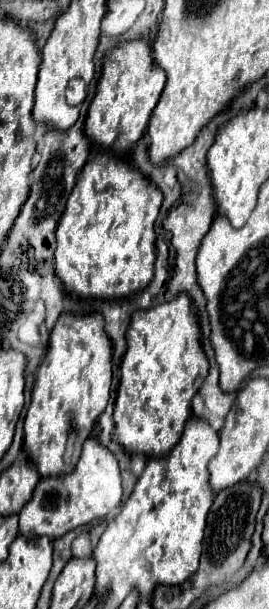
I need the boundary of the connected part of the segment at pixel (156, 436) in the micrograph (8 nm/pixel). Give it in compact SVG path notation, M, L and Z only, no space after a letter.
M178 294L172 302L154 306L146 314L134 314L126 338L128 338L128 350L120 366L122 376L120 376L118 398L112 414L112 420L114 420L112 434L114 434L114 440L128 454L164 458L164 454L170 454L170 450L178 444L184 424L192 414L190 412L192 396L200 390L210 366L200 344L200 328L198 328L196 316L192 314L190 298L186 294Z

